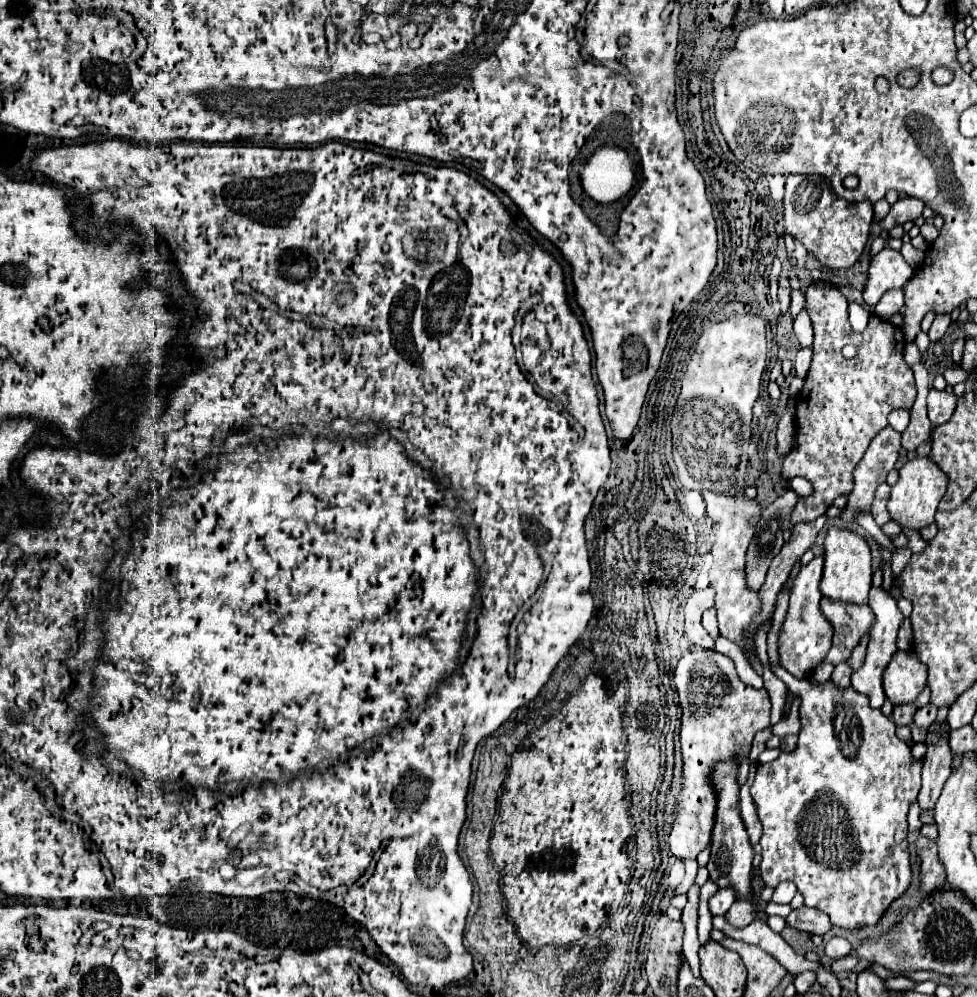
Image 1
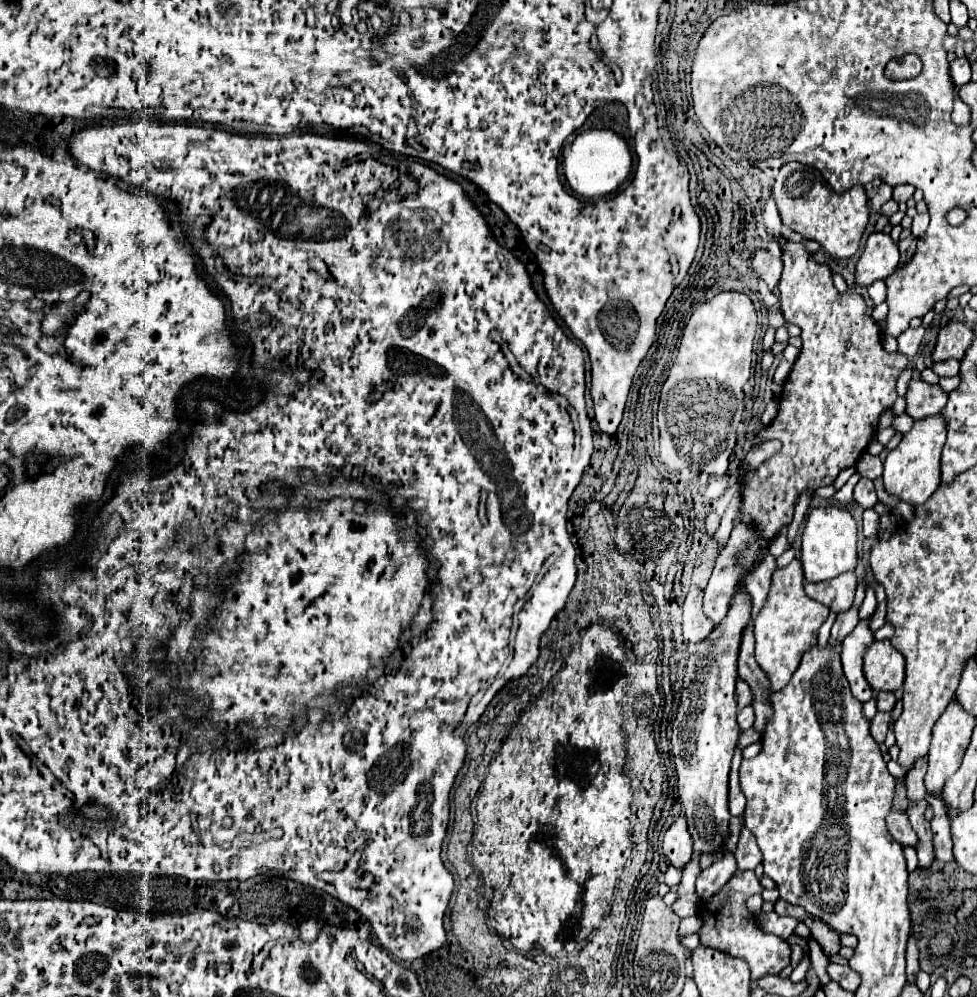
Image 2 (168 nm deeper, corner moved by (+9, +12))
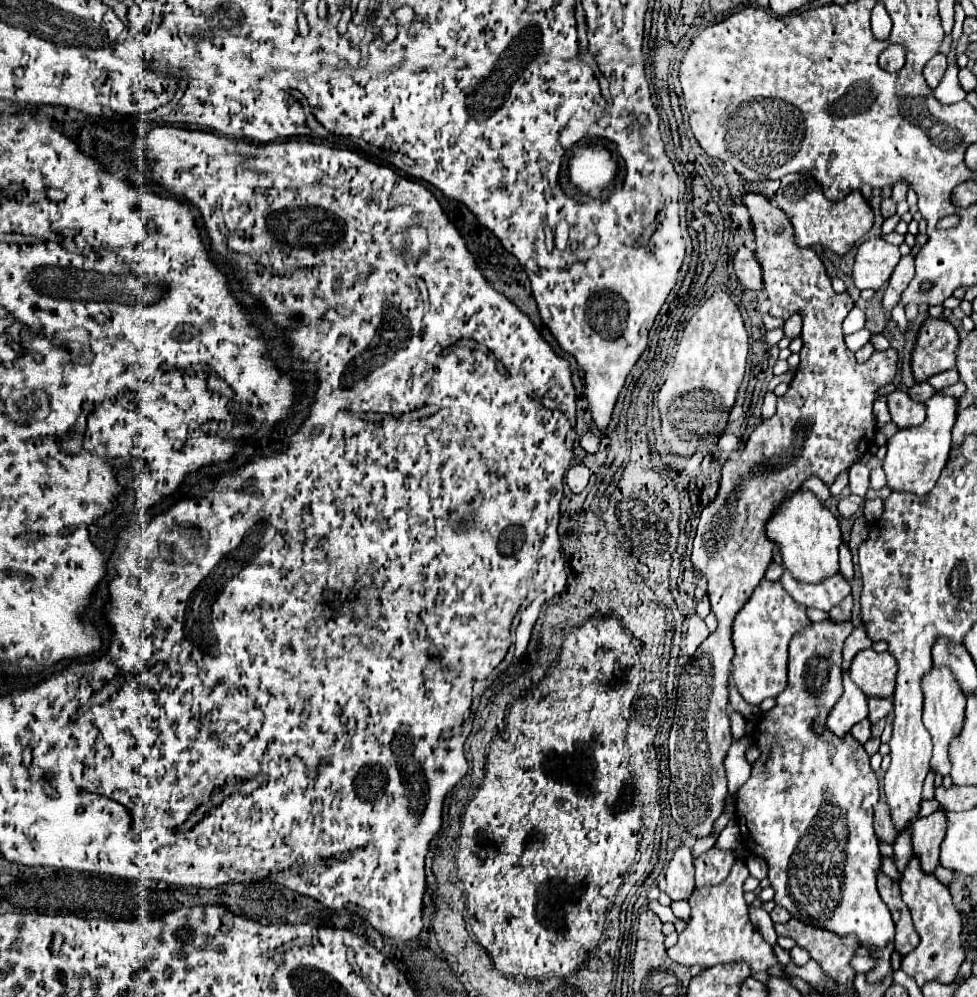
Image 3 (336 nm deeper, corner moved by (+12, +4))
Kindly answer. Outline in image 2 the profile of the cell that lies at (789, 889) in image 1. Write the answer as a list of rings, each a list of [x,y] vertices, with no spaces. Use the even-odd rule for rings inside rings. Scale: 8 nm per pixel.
[[[737,870],[721,887],[721,891],[717,891],[711,899],[703,901],[699,907],[699,917],[703,921],[701,929],[697,931],[699,943],[703,947],[725,951],[727,955],[733,955],[733,957],[743,957],[749,963],[753,981],[765,975],[777,975],[783,967],[789,965],[789,957],[791,957],[791,947],[787,945],[787,941],[759,929],[753,913],[746,907],[746,900],[761,891],[763,887],[759,885],[759,879],[755,877],[754,870]]]

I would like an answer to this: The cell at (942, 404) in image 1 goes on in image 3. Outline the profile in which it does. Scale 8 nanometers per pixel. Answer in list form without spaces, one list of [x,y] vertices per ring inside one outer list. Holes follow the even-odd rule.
[[[896,389],[888,395],[888,409],[892,415],[892,421],[904,429],[904,427],[916,427],[924,423],[924,403],[914,401],[906,391]]]

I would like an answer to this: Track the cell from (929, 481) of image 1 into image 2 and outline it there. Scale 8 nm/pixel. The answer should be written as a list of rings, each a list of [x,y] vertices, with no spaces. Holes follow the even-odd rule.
[[[943,413],[915,421],[911,431],[903,435],[901,443],[893,451],[889,451],[883,463],[885,465],[883,481],[887,493],[897,495],[907,503],[917,503],[917,505],[925,503],[941,483],[939,461],[941,461],[941,447],[945,443],[945,435],[947,435],[947,419],[943,417]]]

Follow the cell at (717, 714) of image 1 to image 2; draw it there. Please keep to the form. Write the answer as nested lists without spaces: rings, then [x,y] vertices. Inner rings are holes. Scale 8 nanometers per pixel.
[[[677,817],[663,837],[663,853],[673,867],[685,867],[693,855],[693,839],[687,831],[687,821]]]

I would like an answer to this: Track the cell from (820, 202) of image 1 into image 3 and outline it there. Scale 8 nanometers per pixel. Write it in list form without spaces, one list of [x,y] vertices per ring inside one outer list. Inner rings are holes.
[[[802,173],[782,177],[782,185],[774,195],[774,203],[788,215],[794,227],[796,243],[800,247],[820,245],[824,249],[834,251],[836,255],[846,255],[854,247],[854,243],[870,231],[874,223],[874,213],[860,191],[852,191],[850,195],[846,195],[846,199],[842,199],[842,213],[830,213],[832,201],[824,197],[822,187],[816,183],[816,179]]]

